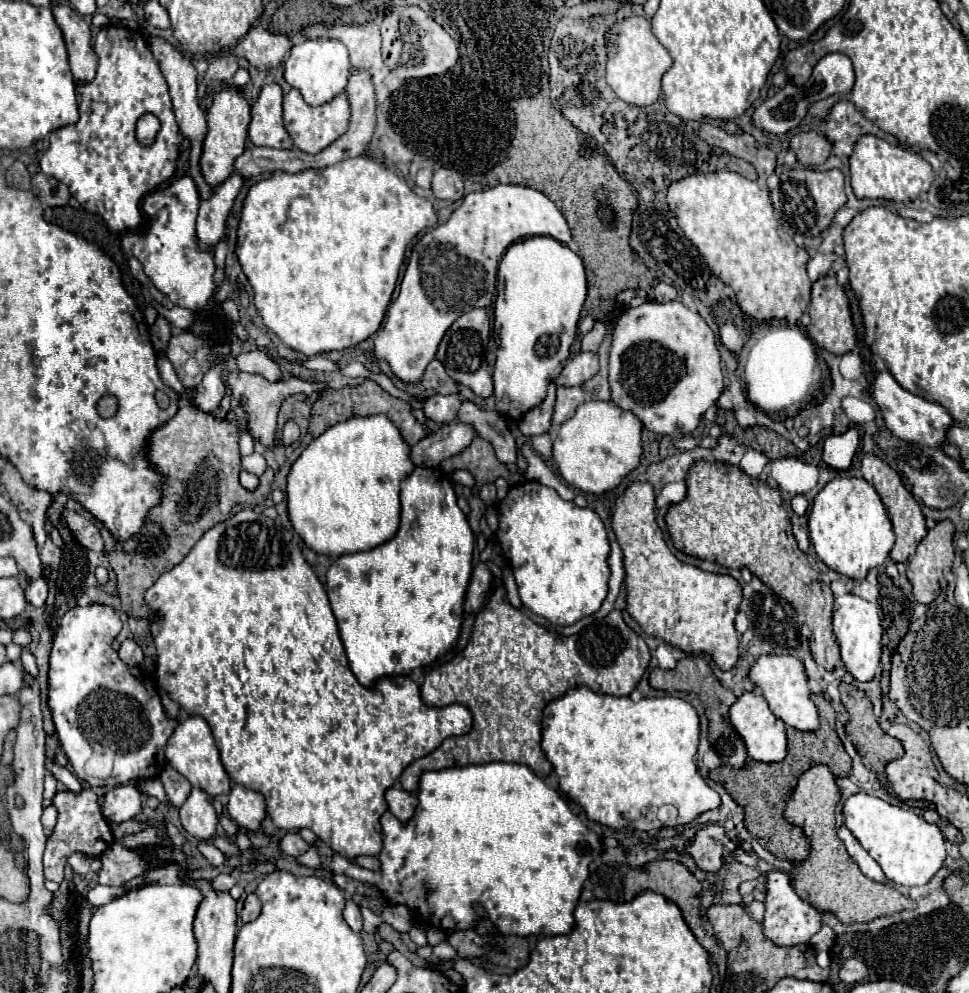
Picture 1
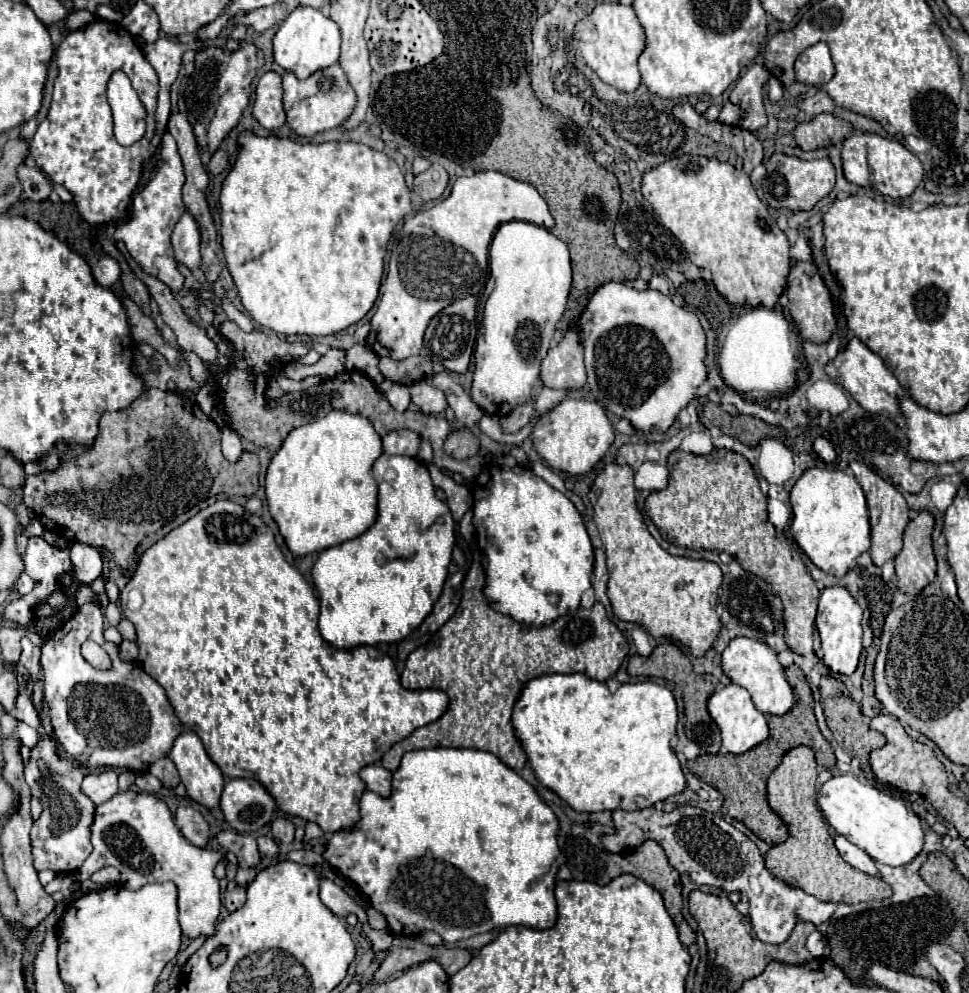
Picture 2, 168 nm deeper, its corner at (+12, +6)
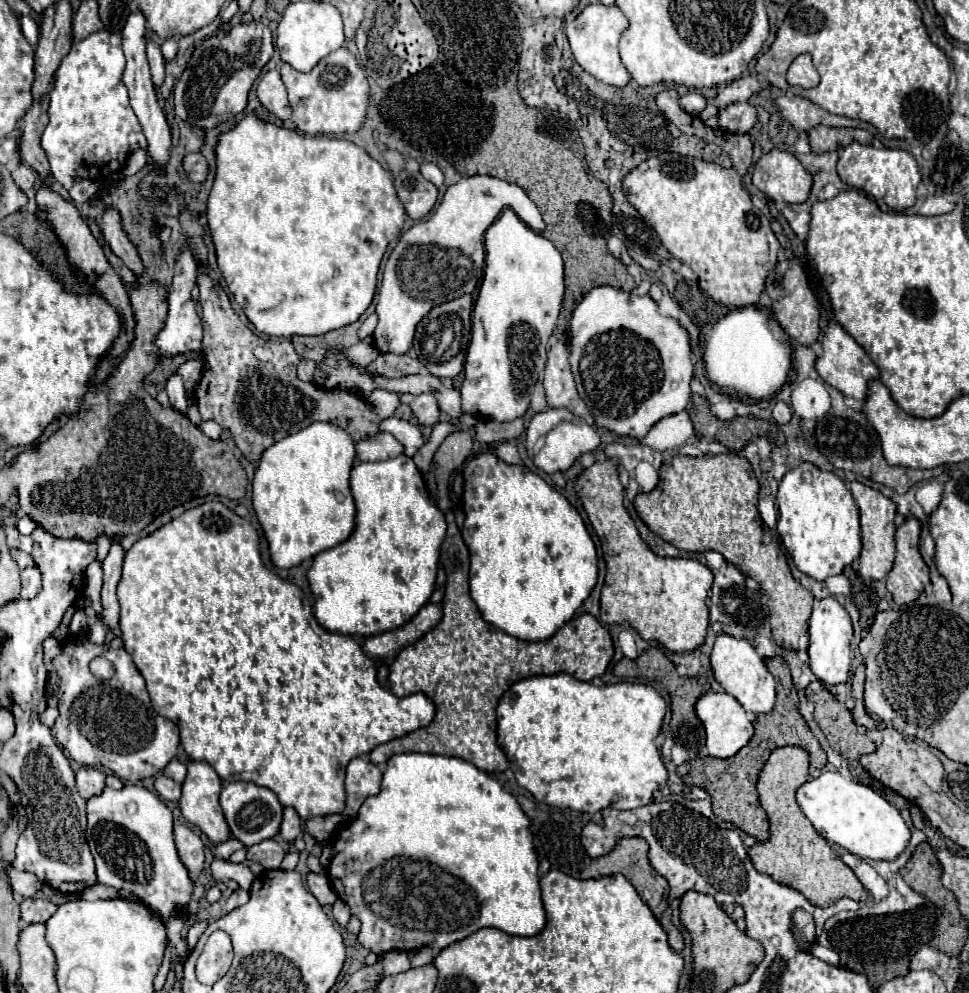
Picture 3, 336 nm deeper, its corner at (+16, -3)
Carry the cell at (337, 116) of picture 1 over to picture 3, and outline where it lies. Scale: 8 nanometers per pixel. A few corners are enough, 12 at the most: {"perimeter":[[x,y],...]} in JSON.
{"perimeter":[[348,46],[280,68],[304,134],[362,128],[370,84]]}

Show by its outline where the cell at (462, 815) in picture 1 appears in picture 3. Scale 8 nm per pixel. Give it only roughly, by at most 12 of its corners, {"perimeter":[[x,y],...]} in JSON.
{"perimeter":[[394,754],[334,834],[374,954],[536,936],[530,820],[462,758]]}

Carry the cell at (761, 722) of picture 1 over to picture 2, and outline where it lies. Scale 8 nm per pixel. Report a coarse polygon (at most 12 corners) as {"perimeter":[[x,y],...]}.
{"perimeter":[[730,683],[708,701],[722,747],[740,755],[768,739],[768,719]]}

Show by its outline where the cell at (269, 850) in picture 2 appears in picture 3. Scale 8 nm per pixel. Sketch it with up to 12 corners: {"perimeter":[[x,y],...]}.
{"perimeter":[[264,840],[248,850],[248,860],[266,870],[280,868],[284,846]]}

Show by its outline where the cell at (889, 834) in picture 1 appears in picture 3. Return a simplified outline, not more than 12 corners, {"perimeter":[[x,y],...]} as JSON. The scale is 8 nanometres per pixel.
{"perimeter":[[822,772],[796,800],[822,838],[894,860],[910,830],[870,786]]}

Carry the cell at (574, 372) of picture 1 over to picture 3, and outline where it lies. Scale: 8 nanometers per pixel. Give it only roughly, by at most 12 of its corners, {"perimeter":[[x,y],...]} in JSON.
{"perimeter":[[568,348],[548,352],[544,390],[550,408],[566,408],[594,426],[576,392]]}

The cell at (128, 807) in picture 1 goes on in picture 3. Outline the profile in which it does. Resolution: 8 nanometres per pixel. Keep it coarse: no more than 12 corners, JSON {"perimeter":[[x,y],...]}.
{"perimeter":[[82,766],[76,772],[76,788],[84,800],[104,790],[106,774]]}

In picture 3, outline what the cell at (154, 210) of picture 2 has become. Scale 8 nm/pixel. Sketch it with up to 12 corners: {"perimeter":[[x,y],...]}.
{"perimeter":[[146,18],[122,30],[124,84],[156,166],[166,166],[170,128],[146,60]]}

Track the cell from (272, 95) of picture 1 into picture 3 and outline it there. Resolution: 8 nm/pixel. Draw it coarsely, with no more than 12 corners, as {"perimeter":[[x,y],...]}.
{"perimeter":[[278,70],[260,78],[258,98],[282,122],[290,120]]}

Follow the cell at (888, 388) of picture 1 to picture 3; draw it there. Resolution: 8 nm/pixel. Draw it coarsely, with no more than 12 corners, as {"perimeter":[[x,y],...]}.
{"perimeter":[[834,320],[824,328],[820,378],[864,400],[878,368]]}

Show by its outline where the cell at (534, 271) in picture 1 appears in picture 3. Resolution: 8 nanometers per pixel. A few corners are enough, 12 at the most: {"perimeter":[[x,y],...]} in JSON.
{"perimeter":[[512,208],[486,230],[486,358],[462,410],[530,406],[564,296],[556,246]]}

